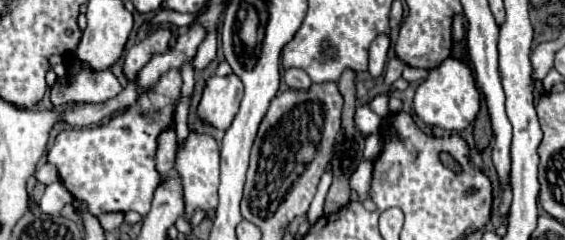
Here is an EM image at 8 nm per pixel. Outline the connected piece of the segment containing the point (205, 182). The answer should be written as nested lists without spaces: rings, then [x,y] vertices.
[[[189,134],[185,150],[177,152],[177,170],[183,180],[185,190],[185,216],[189,218],[195,208],[213,210],[217,206],[217,188],[219,188],[219,148],[211,136]]]

